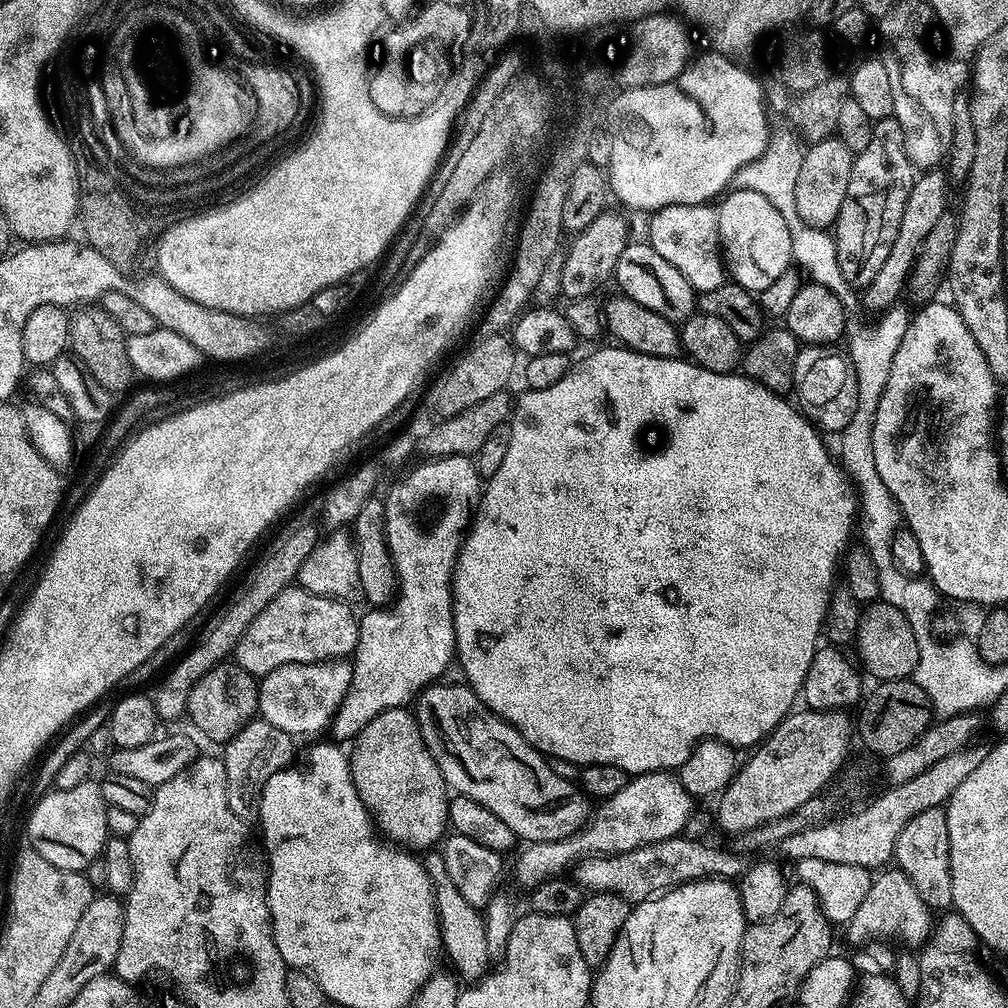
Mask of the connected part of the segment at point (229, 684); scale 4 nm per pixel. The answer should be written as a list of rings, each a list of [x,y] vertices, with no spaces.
[[[225,662],[216,665],[206,673],[190,690],[188,706],[186,709],[187,719],[192,719],[192,724],[208,740],[213,740],[217,746],[223,746],[240,733],[257,715],[260,707],[260,689],[257,677],[251,676],[246,670],[242,670],[235,662]]]

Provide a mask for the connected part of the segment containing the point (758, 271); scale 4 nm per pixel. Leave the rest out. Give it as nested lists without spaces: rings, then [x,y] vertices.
[[[736,188],[720,202],[716,217],[727,275],[746,291],[758,294],[793,263],[790,230],[786,230],[782,214],[778,214],[778,210],[774,210],[774,206],[770,206],[770,202],[766,202],[766,198],[754,190]]]

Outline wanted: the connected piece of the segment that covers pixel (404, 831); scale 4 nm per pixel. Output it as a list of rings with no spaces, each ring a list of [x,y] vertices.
[[[407,707],[378,714],[356,735],[351,748],[348,765],[352,781],[378,832],[380,828],[379,835],[404,850],[435,849],[449,827],[450,789],[422,738],[415,715]]]

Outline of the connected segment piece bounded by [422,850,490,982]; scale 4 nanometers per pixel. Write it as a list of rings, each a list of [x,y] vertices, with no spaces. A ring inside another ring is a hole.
[[[432,850],[423,857],[422,863],[436,893],[436,916],[440,919],[440,938],[445,953],[450,952],[456,958],[455,971],[464,982],[476,982],[476,974],[480,972],[487,977],[490,972],[490,961],[486,950],[486,930],[481,909],[470,906],[462,894],[458,894],[458,886],[450,882],[450,874],[446,874],[446,862],[439,851]]]

